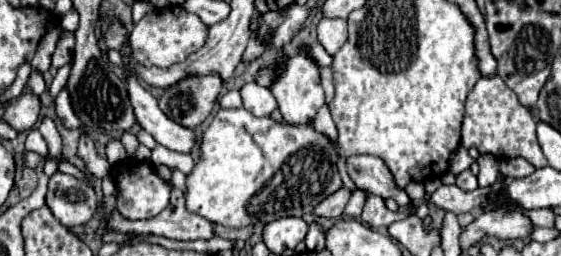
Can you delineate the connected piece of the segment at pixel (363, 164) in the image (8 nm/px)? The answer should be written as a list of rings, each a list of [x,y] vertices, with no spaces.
[[[356,155],[346,159],[346,167],[350,179],[356,183],[358,189],[364,189],[366,193],[378,195],[382,199],[392,197],[396,199],[398,207],[410,205],[410,197],[406,195],[404,189],[396,187],[392,173],[388,171],[382,159],[372,155]]]

